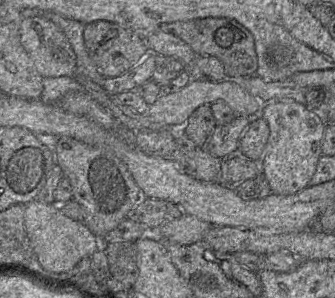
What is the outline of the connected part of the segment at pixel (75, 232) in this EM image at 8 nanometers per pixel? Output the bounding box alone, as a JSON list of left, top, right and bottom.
[24,200,101,273]

